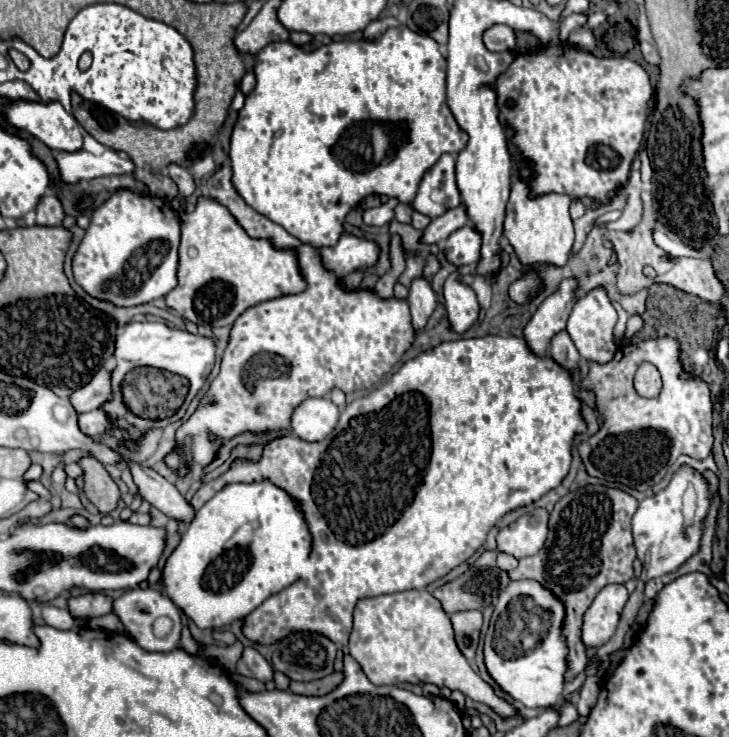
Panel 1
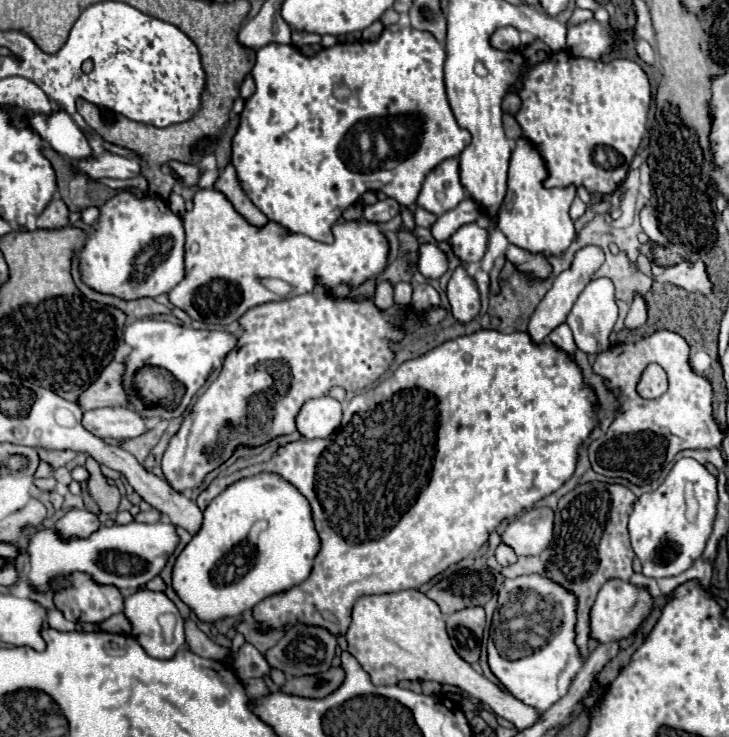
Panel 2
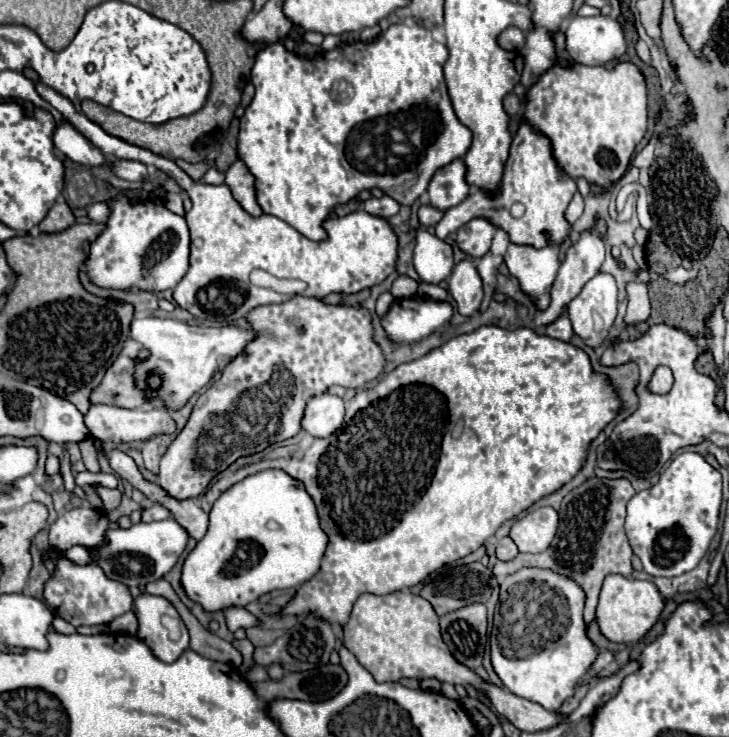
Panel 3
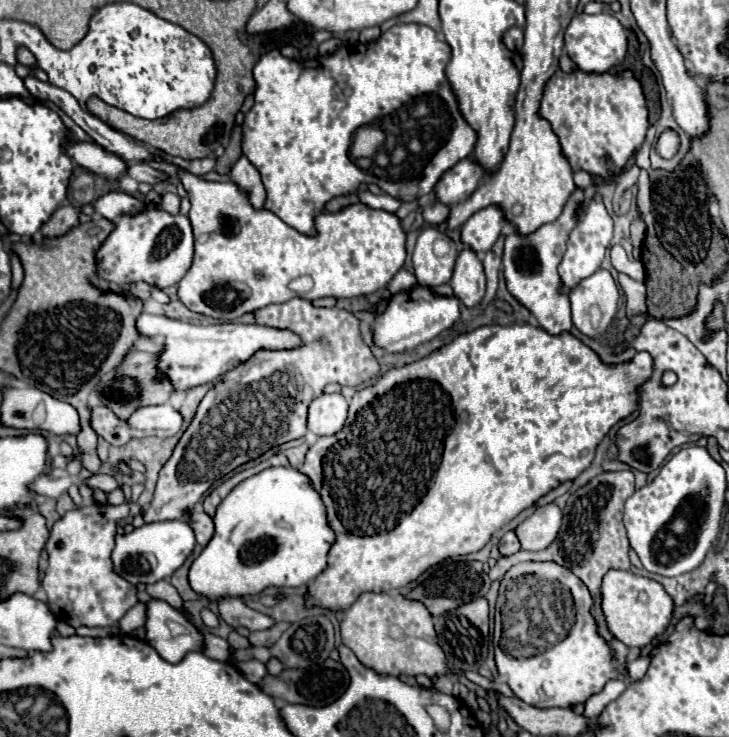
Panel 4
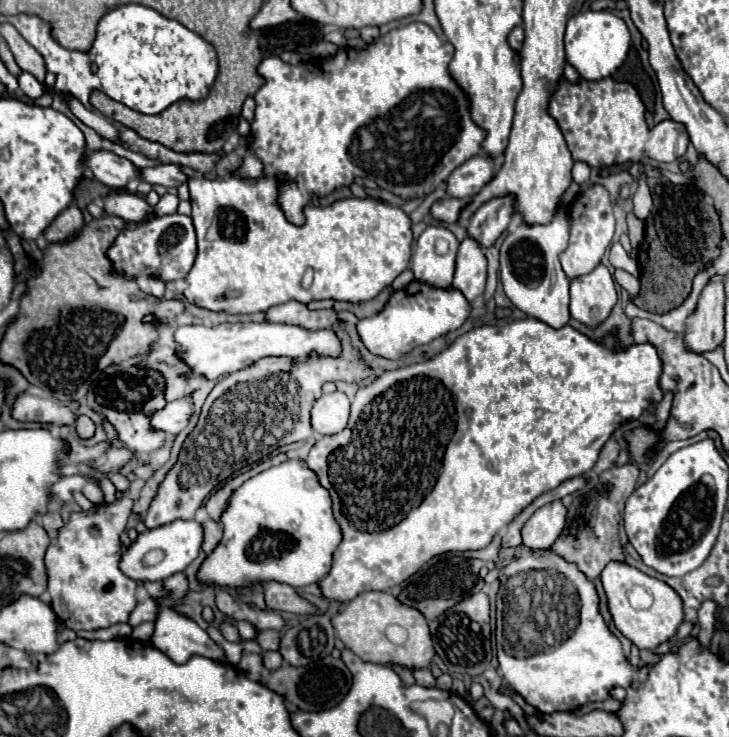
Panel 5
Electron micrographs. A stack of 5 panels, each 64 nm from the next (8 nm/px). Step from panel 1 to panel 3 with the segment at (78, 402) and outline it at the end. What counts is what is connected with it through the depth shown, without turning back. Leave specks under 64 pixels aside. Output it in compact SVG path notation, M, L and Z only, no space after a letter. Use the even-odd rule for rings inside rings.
M118 356L106 370L100 386L92 390L90 404L110 404L120 408L138 408L144 402L144 392L134 388L132 372L136 358Z

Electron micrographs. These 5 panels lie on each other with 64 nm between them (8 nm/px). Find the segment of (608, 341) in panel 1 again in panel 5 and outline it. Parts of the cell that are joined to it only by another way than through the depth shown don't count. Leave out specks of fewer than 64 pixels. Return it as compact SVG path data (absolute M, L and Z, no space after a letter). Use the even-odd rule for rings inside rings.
M602 264L570 282L570 314L588 328L600 326L618 300L614 278Z

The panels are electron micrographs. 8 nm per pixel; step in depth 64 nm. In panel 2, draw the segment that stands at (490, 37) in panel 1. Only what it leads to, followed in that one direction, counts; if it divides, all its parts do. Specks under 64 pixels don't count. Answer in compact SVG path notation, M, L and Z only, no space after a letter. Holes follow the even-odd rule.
M512 26L498 28L490 36L490 44L496 50L518 50L520 48L520 32L516 28L512 28Z

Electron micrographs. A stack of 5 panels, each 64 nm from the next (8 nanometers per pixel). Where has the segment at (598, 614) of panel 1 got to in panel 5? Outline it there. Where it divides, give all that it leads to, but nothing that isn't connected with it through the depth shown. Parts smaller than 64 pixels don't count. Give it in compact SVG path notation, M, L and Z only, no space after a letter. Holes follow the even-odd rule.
M610 562L604 572L602 572L602 586L604 586L604 592L608 596L608 610L610 610L610 616L612 616L612 622L616 626L616 630L626 636L634 646L638 646L640 650L646 648L646 650L654 650L660 642L672 638L684 618L684 612L682 612L682 600L680 596L662 580L656 580L656 578L650 578L646 574L642 574L640 570L628 566L628 564L618 564L618 562ZM632 586L646 586L648 590L652 590L652 596L654 596L654 602L652 602L652 608L646 608L646 610L636 610L630 606L628 602L628 590Z

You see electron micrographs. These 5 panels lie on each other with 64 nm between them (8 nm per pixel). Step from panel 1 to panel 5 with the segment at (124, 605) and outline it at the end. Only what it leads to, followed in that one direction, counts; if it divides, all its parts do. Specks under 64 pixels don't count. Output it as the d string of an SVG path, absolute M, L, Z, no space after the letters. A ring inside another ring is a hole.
M166 604L158 608L150 642L176 664L184 664L194 654L224 660L224 650L196 622Z

